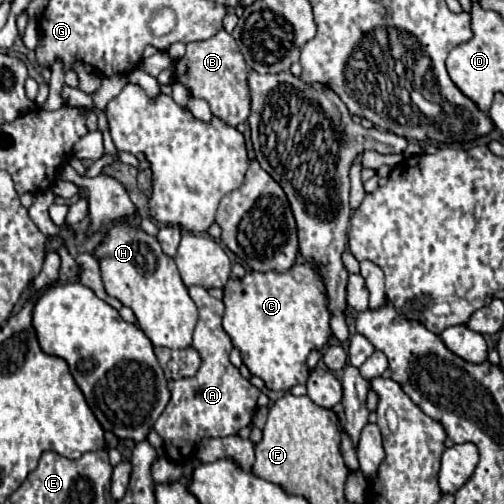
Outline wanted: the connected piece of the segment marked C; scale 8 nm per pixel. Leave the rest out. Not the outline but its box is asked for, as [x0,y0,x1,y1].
[223,262,331,390]

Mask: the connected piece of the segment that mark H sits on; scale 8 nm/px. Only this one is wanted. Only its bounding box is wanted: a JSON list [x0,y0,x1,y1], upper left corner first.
[93,220,197,348]

